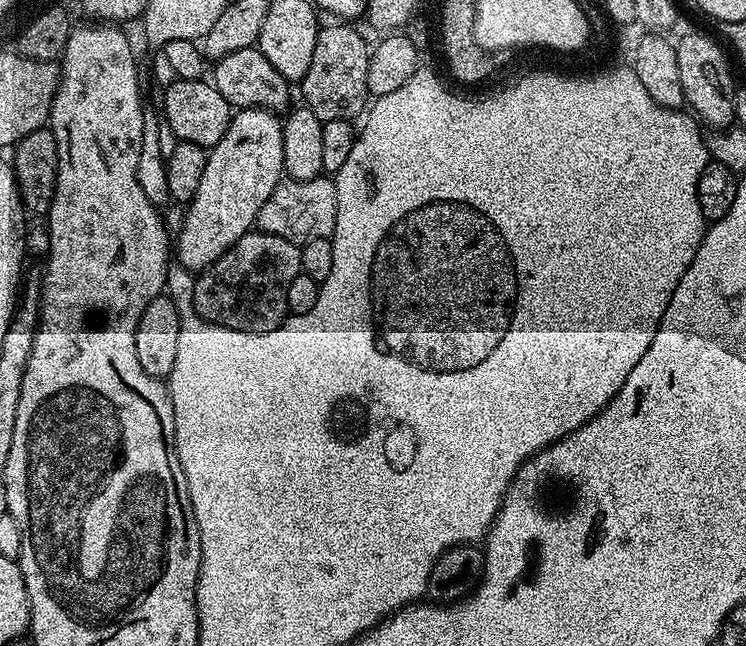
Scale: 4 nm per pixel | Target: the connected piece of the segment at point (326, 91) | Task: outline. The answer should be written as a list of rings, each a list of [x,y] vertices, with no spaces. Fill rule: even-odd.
[[[325,23],[321,27],[318,42],[314,42],[314,58],[310,58],[310,70],[306,70],[304,79],[299,81],[298,92],[300,88],[304,95],[303,103],[320,120],[355,121],[365,111],[370,96],[366,82],[370,44],[364,41],[358,29],[351,28],[351,23],[332,23],[336,24]]]

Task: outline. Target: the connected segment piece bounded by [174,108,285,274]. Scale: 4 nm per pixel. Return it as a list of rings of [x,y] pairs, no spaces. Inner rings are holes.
[[[242,108],[233,115],[228,132],[208,152],[206,171],[202,174],[202,183],[198,185],[198,194],[186,206],[188,212],[184,216],[184,225],[180,228],[180,237],[174,240],[174,256],[183,268],[199,274],[209,268],[238,238],[253,231],[258,210],[262,210],[262,202],[274,194],[282,177],[285,175],[283,164],[283,123],[277,113],[266,108]]]

